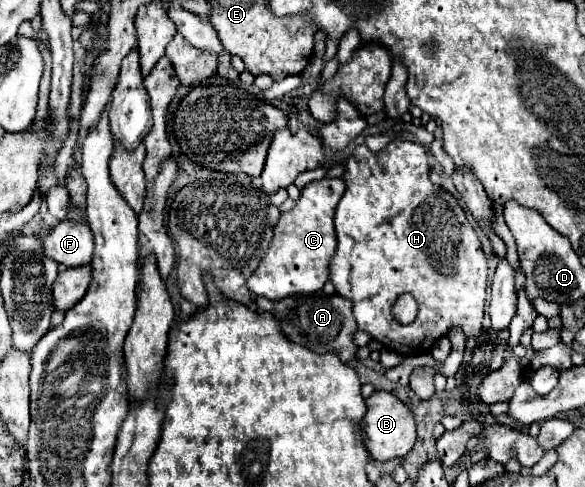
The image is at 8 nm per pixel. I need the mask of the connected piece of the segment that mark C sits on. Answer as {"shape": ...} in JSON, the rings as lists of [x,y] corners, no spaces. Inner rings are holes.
{"shape":[[[328,177],[310,181],[302,189],[294,209],[280,215],[268,253],[248,279],[248,289],[252,295],[278,301],[298,293],[314,293],[324,287],[330,277],[330,259],[336,251],[334,211],[344,195],[344,189],[346,185],[342,179]]]}

